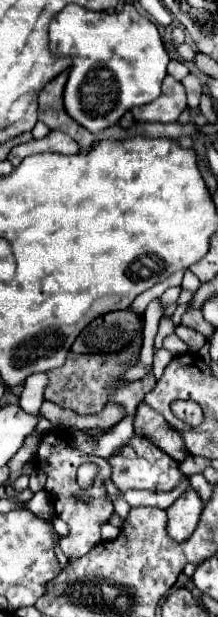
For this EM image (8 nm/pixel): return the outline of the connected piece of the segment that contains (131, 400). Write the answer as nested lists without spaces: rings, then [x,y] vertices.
[[[137,334],[133,338],[133,344],[119,354],[91,354],[91,356],[85,356],[85,354],[69,352],[67,362],[61,368],[55,368],[53,372],[47,372],[49,374],[49,386],[45,390],[45,398],[62,408],[71,408],[79,414],[97,414],[97,412],[103,410],[103,406],[107,402],[123,404],[127,414],[131,414],[137,408],[137,404],[143,402],[145,394],[149,390],[153,390],[153,386],[155,386],[153,374],[145,376],[139,382],[131,382],[131,384],[121,384],[119,382],[119,386],[117,386],[117,378],[125,370],[135,366],[137,358],[139,358],[139,344],[141,344],[141,334]]]

